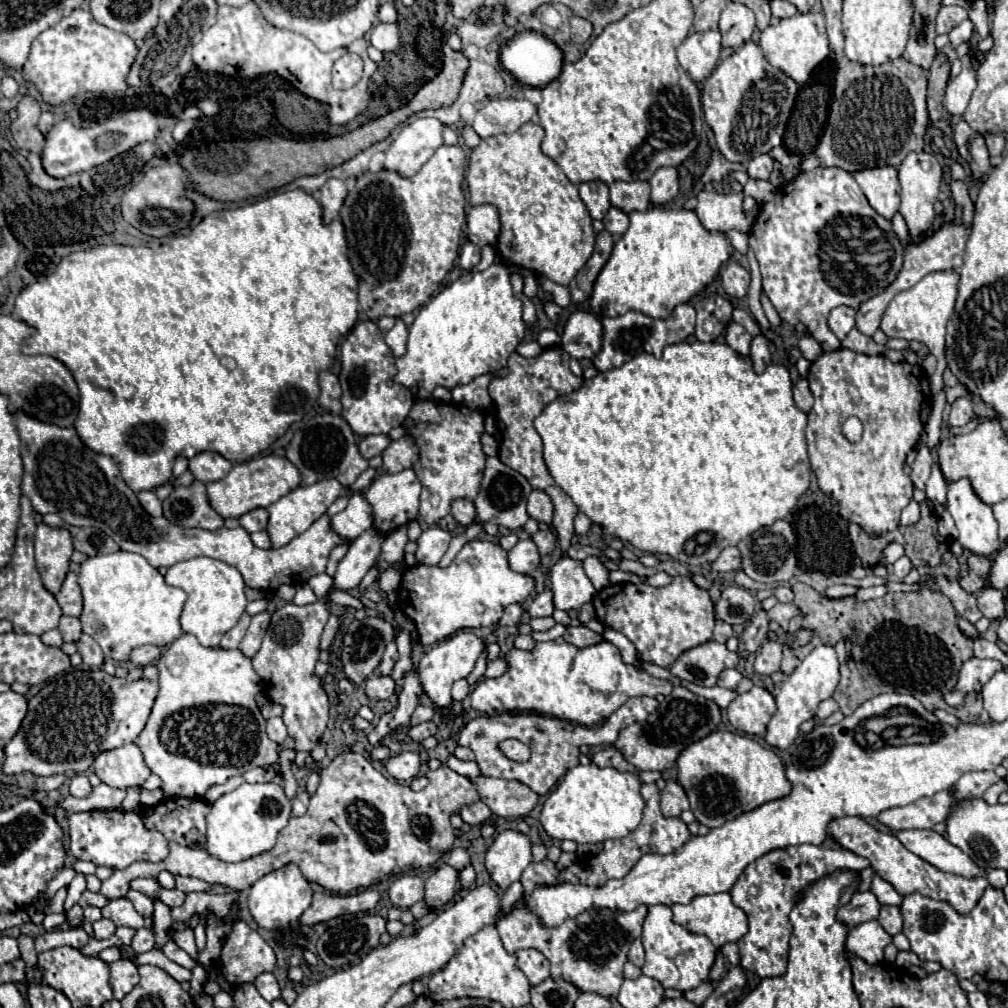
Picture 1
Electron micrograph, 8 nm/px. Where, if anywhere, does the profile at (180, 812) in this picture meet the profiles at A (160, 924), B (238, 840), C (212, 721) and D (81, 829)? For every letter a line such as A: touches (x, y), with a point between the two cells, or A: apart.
A: apart
B: touches (206, 819)
C: touches (184, 797)
D: touches (152, 829)

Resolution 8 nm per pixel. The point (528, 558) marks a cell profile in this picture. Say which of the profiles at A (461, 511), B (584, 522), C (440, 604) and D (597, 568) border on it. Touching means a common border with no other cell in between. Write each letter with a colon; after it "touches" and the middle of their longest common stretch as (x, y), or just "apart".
A: apart
B: apart
C: touches (512, 568)
D: apart

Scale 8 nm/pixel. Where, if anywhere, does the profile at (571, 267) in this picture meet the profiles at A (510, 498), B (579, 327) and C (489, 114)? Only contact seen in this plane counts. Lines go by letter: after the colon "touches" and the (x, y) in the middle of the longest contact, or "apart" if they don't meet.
A: apart
B: apart
C: touches (508, 132)

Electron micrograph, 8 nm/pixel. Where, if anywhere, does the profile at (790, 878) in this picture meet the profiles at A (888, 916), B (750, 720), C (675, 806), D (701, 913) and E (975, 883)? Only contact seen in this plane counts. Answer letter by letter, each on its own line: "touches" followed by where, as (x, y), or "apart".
A: apart
B: apart
C: apart
D: touches (743, 912)
E: touches (856, 854)

